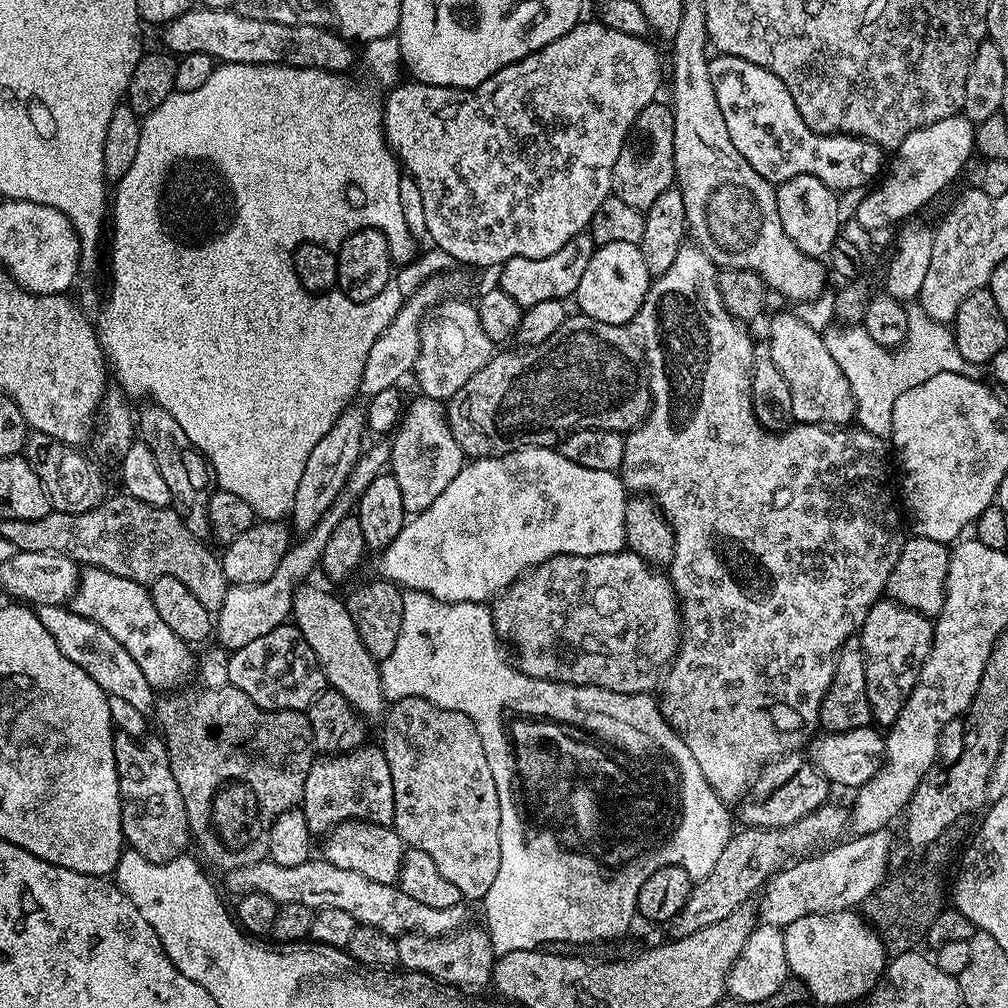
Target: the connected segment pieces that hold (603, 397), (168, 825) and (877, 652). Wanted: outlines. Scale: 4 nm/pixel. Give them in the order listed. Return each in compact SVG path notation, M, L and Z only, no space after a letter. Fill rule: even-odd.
M572 314L562 322L562 326L558 326L558 330L554 330L554 334L550 334L550 338L546 338L546 342L521 347L519 349L521 352L497 351L492 360L486 362L486 366L482 366L482 370L478 370L478 374L474 374L474 378L470 378L470 382L466 382L466 386L462 386L462 390L458 390L458 394L454 394L446 401L448 425L450 434L454 434L454 442L458 442L465 457L483 458L485 456L505 456L523 448L556 448L570 433L583 428L610 430L621 434L631 432L646 419L648 412L652 409L652 392L648 388L648 377L645 375L645 349L636 345L635 338L637 339L637 337L628 331L627 327L619 324L607 324L583 314Z
M116 732L114 762L118 770L120 821L127 847L155 864L185 855L190 848L186 802L182 802L178 782L174 782L174 770L170 770L168 748L163 739L151 734L133 738L125 732Z
M881 598L873 604L858 639L864 651L866 698L870 698L872 719L877 725L891 726L918 682L924 660L932 649L933 621L920 612Z

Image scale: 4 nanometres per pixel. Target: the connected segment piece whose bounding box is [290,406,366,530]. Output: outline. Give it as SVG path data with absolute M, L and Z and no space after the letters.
M345 407L344 413L336 417L334 426L326 430L322 442L318 442L318 446L310 450L310 458L304 460L302 479L297 483L298 491L294 493L294 506L290 513L291 523L296 523L300 530L310 529L319 522L322 514L336 501L338 494L346 486L350 470L354 470L358 462L362 451L360 439L366 436L366 412L363 407L356 407Z

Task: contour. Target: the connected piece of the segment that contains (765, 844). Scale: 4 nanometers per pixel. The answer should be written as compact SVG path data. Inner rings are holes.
M829 802L790 826L781 828L744 826L733 831L718 862L714 862L714 870L710 870L706 878L693 883L686 898L686 906L678 910L673 920L667 921L666 928L669 932L667 935L675 938L694 934L706 926L714 926L714 922L722 922L722 918L730 918L734 910L745 907L749 903L748 899L752 895L753 899L781 868L786 868L805 856L811 856L825 846L843 841L849 828L849 809L845 805L843 808L840 804Z

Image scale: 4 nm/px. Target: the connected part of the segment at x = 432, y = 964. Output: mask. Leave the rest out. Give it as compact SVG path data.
M461 926L449 936L422 936L418 932L403 932L395 937L399 967L410 972L421 972L436 982L464 994L480 994L492 983L492 966L498 956L492 950L492 937L483 927Z

